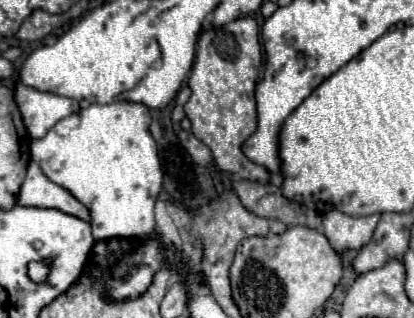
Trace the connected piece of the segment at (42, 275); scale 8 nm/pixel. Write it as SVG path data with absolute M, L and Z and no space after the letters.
M42 261L42 263L30 263L30 265L28 265L28 275L30 275L32 281L42 283L42 281L46 281L48 269L50 269L50 263L48 263L48 261Z

